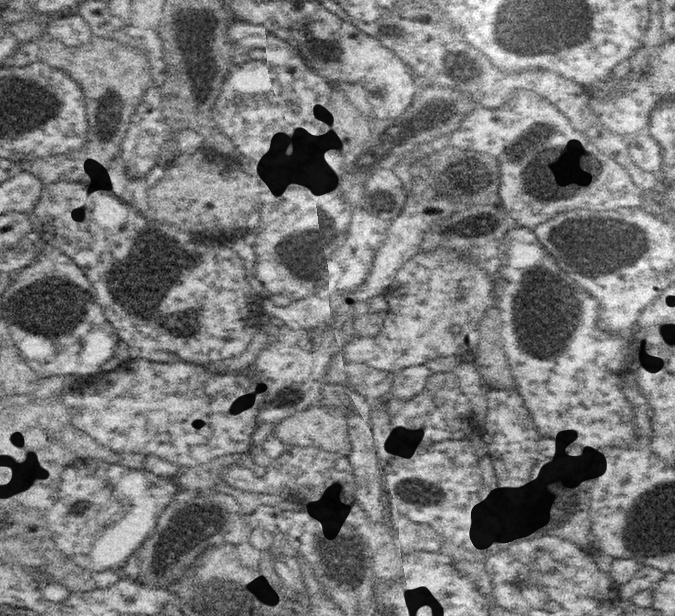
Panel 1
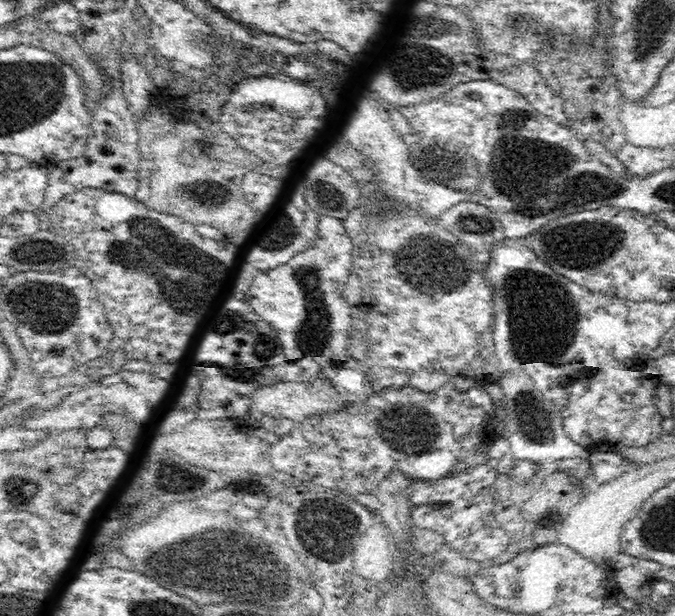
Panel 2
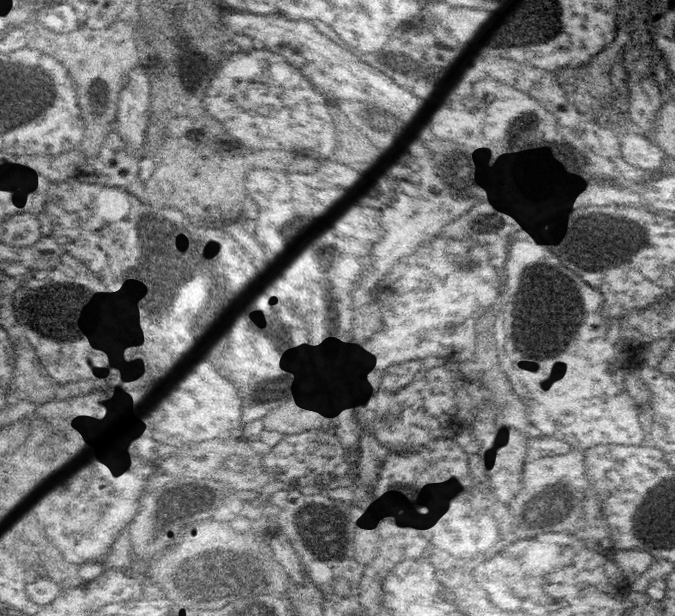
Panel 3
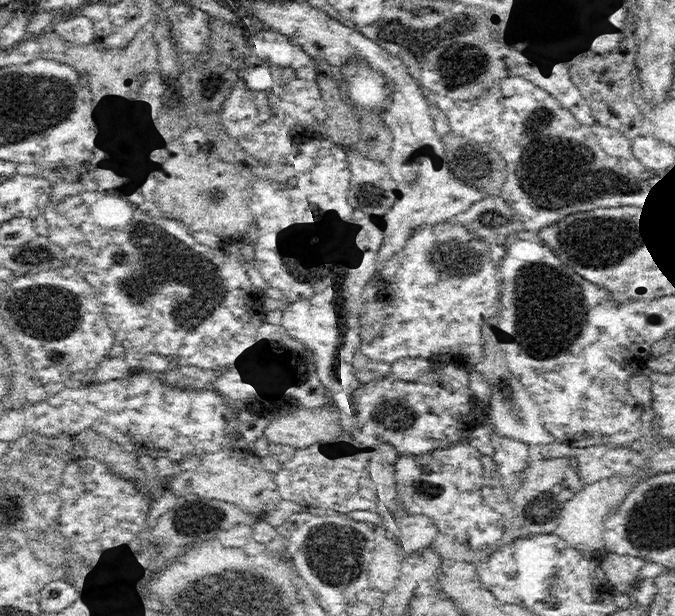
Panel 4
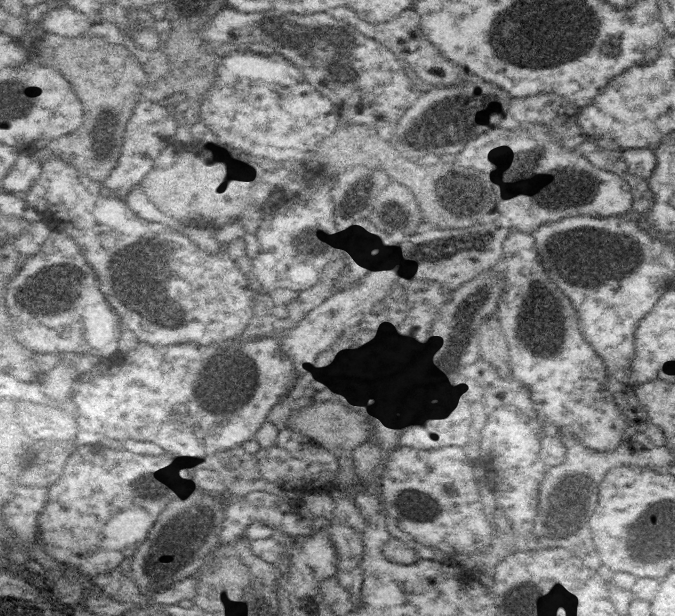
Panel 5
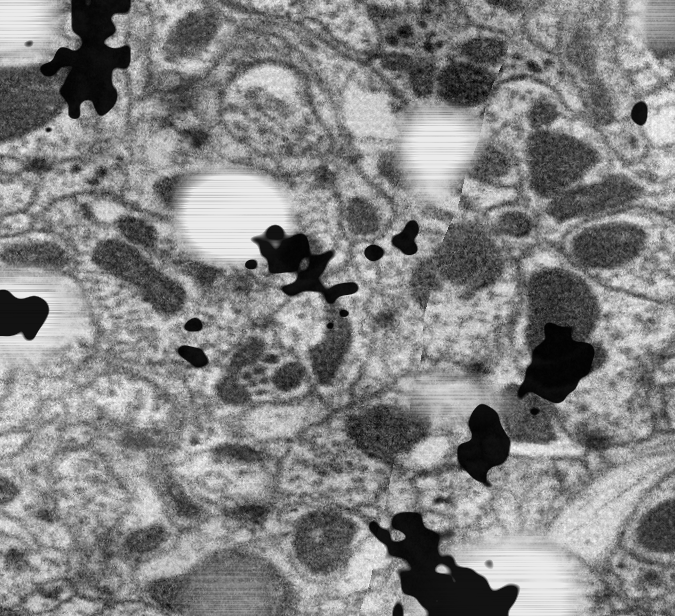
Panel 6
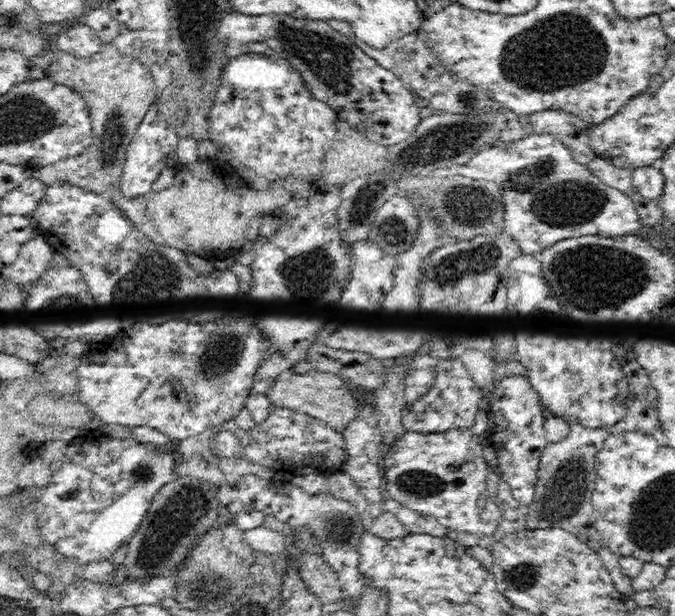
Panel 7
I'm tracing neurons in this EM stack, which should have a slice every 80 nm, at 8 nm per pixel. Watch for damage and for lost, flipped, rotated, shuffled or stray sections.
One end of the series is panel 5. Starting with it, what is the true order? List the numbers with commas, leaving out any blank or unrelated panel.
5, 7, 1, 3, 4, 2, 6

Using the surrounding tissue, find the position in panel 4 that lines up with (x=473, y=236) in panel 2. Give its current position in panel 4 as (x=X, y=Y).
(x=498, y=230)

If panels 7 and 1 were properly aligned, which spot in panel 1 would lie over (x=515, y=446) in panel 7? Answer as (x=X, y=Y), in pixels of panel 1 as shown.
(x=508, y=457)

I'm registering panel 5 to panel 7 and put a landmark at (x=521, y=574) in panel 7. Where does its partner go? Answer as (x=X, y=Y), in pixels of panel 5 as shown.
(x=520, y=595)

